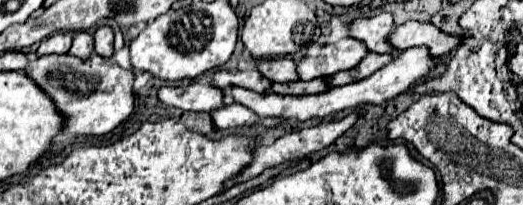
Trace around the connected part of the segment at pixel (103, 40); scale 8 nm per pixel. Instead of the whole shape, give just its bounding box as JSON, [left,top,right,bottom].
[93,25,115,57]

